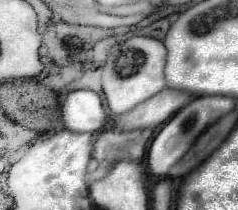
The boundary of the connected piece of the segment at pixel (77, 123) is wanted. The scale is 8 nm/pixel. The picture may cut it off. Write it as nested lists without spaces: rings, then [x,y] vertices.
[[[72,91],[62,101],[62,121],[68,131],[100,131],[106,123],[106,111],[94,91]]]

